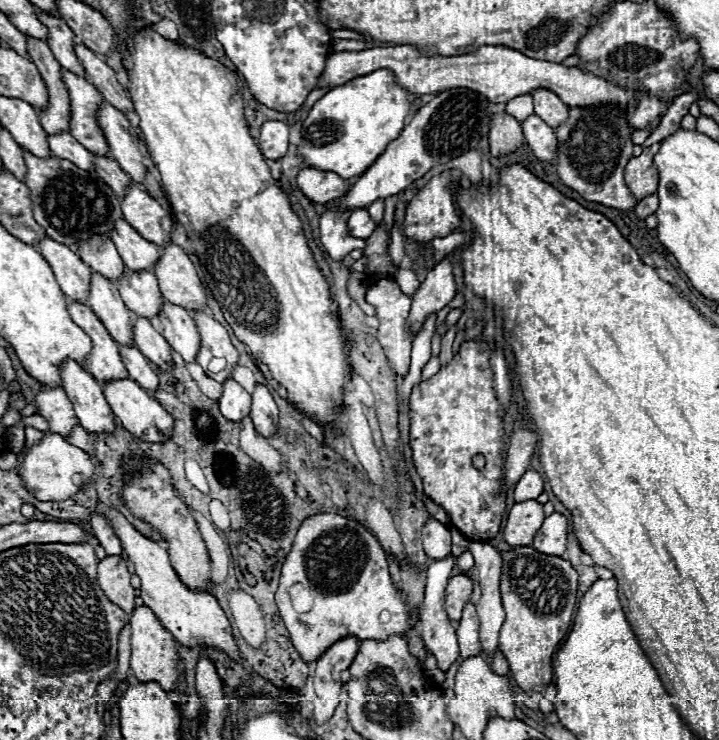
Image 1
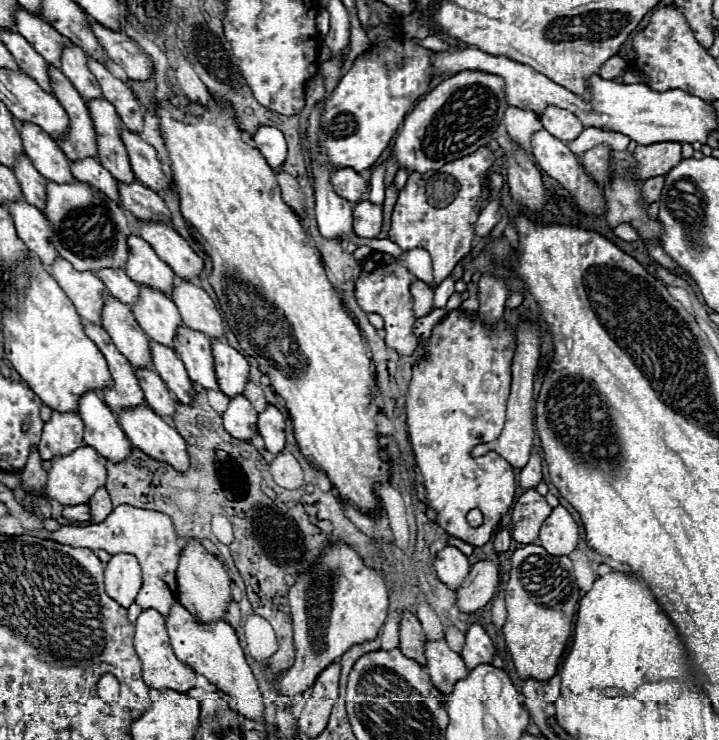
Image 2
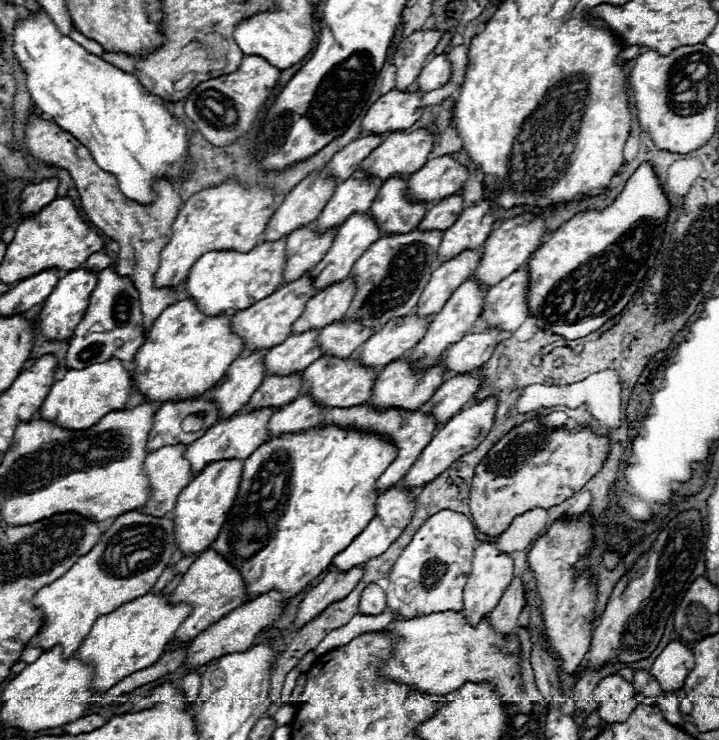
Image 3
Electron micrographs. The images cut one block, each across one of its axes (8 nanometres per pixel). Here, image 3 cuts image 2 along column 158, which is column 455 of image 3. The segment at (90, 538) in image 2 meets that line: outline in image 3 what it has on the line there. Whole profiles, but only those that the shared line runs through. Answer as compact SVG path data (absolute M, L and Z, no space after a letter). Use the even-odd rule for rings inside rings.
M442 510L430 516L414 534L412 542L402 550L390 570L390 582L386 588L388 608L404 618L416 618L448 610L460 612L464 608L462 592L472 566L474 542L474 524L464 514Z

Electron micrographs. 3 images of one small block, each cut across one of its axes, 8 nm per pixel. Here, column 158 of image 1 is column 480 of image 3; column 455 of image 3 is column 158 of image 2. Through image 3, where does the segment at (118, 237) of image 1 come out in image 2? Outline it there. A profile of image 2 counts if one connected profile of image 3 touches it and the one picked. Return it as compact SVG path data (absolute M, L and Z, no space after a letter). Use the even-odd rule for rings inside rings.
M138 236L128 238L128 248L130 248L130 254L126 262L126 274L136 284L156 288L170 298L174 288L174 272L170 270L170 266L164 264L156 256L152 246Z

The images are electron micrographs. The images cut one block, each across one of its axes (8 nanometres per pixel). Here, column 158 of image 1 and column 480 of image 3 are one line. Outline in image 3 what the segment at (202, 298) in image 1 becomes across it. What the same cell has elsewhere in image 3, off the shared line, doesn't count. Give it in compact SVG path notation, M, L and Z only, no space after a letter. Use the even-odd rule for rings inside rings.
M524 212L518 218L510 218L502 222L500 228L490 232L486 242L482 244L482 258L478 262L478 268L472 280L478 280L480 284L486 284L488 288L498 284L500 280L504 280L506 276L510 276L512 272L516 272L518 268L526 264L528 256L540 246L542 238L544 238L544 220L532 216L532 212Z

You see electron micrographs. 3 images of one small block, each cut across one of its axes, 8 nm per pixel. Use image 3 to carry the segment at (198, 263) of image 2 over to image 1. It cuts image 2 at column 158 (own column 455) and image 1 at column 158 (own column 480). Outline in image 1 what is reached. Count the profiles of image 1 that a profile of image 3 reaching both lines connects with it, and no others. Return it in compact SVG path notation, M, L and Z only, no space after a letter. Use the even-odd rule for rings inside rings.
M130 182L126 188L126 194L120 200L124 220L128 220L142 238L164 246L170 242L170 230L172 230L172 218L168 210L164 210L158 200L154 200L150 194L140 190L136 182Z

